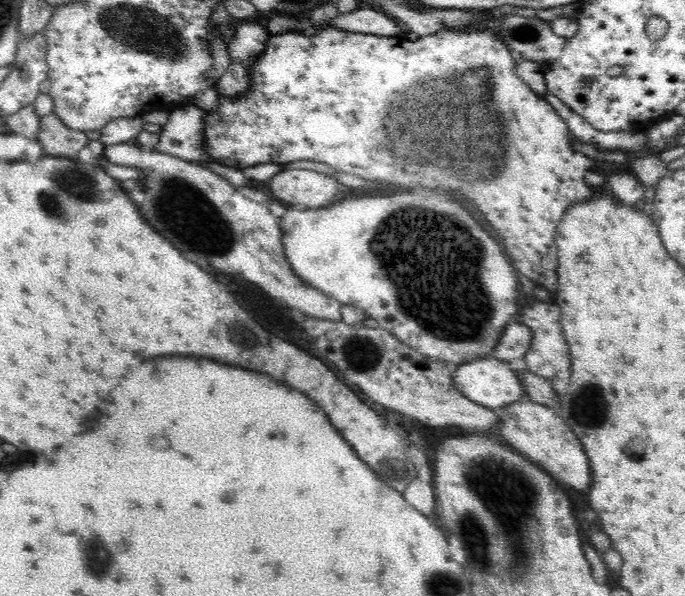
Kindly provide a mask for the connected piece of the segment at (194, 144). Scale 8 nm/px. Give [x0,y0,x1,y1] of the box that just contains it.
[152,103,214,162]

